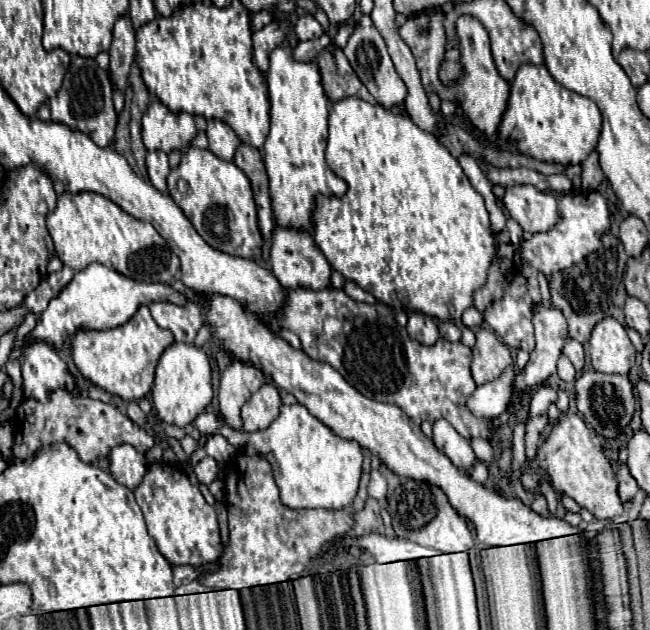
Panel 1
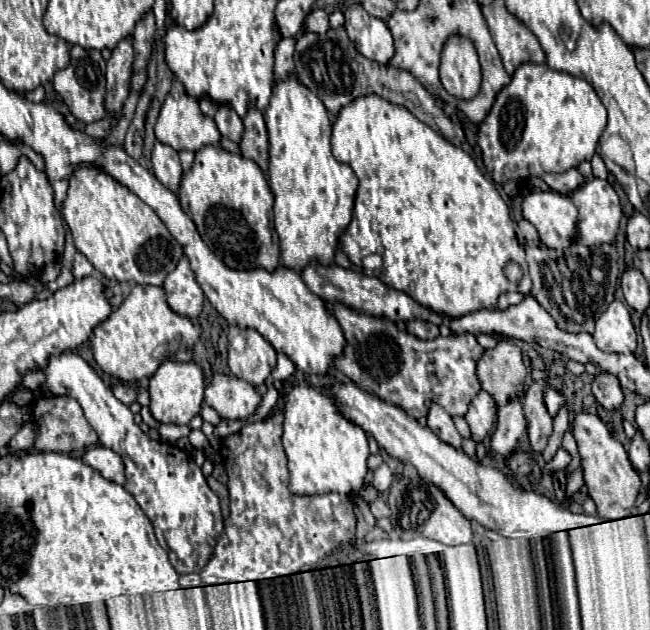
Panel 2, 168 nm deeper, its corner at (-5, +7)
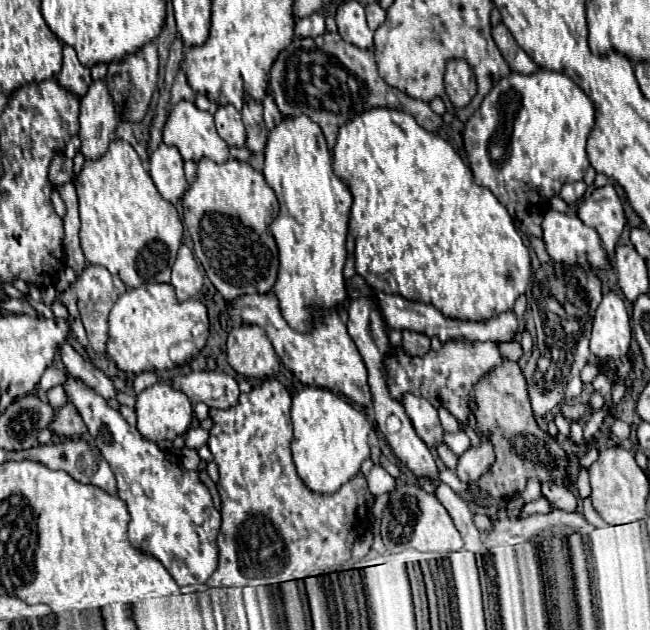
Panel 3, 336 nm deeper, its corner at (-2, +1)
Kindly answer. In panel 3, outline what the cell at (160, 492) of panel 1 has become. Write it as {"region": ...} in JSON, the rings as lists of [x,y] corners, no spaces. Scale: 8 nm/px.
{"region":[[[66,376],[62,384],[68,402],[76,406],[90,436],[96,440],[102,456],[108,460],[118,480],[118,498],[122,498],[130,512],[128,534],[130,542],[142,552],[158,558],[172,574],[178,586],[204,584],[218,566],[216,536],[221,526],[221,515],[210,498],[210,492],[200,482],[198,474],[184,470],[180,456],[168,454],[156,448],[154,442],[142,438],[134,426],[130,426],[120,410],[108,406],[108,402],[90,390],[86,382]]]}

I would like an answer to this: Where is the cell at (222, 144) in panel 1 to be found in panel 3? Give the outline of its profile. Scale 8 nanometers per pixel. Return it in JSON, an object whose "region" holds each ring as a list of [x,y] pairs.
{"region":[[[218,106],[214,120],[216,120],[216,130],[218,130],[220,138],[228,146],[238,146],[238,148],[244,146],[246,132],[244,132],[242,116],[240,116],[240,112],[236,112],[234,106]]]}

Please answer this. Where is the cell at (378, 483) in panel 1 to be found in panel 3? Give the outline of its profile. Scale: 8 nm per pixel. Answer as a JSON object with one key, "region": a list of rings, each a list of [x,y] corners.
{"region":[[[374,466],[366,478],[368,482],[368,490],[374,494],[374,496],[380,496],[380,494],[388,494],[394,490],[394,478],[382,468],[382,466]]]}

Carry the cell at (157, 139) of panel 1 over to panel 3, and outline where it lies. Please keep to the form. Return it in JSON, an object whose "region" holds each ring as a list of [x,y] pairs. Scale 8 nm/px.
{"region":[[[188,100],[178,102],[168,114],[168,120],[162,130],[162,140],[168,146],[176,146],[184,160],[194,160],[194,162],[198,162],[200,158],[210,158],[214,162],[228,160],[228,144],[218,136],[214,118],[208,112],[198,110],[194,102],[188,102]]]}

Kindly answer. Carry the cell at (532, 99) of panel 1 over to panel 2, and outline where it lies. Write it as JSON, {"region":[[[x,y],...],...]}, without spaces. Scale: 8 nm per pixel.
{"region":[[[521,64],[511,82],[501,88],[485,120],[479,124],[477,144],[481,146],[483,164],[491,178],[497,184],[505,184],[509,180],[539,178],[545,172],[565,172],[569,168],[577,168],[583,160],[591,160],[605,124],[605,106],[585,80],[567,72],[551,70],[547,64]]]}

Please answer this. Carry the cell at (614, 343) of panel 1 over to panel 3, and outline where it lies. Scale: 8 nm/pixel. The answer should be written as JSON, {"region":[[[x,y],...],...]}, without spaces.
{"region":[[[612,292],[604,294],[592,324],[592,354],[598,358],[626,358],[630,338],[630,318],[622,298]]]}

